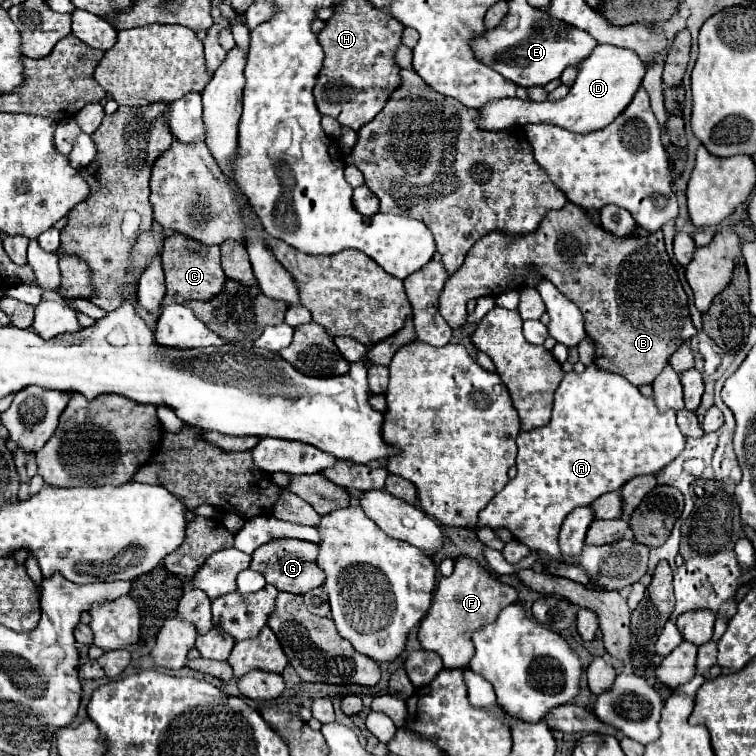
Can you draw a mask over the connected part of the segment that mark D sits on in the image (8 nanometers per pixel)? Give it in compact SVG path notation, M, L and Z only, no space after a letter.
M596 45L588 59L580 65L578 77L570 87L570 93L562 101L524 101L518 97L512 99L492 99L486 107L478 109L478 127L484 131L504 131L514 125L528 125L528 123L552 123L564 127L574 133L588 133L606 127L618 111L622 111L634 93L638 91L646 65L644 61L630 49L620 49L614 45Z

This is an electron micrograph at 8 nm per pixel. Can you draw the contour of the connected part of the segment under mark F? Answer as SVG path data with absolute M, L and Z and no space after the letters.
M462 555L456 559L454 573L450 577L440 579L432 607L428 609L426 617L420 623L418 641L424 649L438 653L446 669L464 669L468 667L474 655L474 645L470 641L470 635L478 627L492 623L498 617L498 613L504 607L512 605L514 601L516 601L516 591L510 585L500 583L496 577L492 577L490 571L482 569L474 559Z

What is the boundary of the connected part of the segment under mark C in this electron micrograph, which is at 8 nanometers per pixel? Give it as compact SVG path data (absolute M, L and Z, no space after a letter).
M172 233L164 241L164 249L160 253L160 259L162 259L164 275L166 275L164 305L182 303L182 301L188 301L188 299L208 301L208 299L216 297L226 283L226 275L220 267L218 245L204 245L204 243L198 243L196 239L190 239L186 235Z

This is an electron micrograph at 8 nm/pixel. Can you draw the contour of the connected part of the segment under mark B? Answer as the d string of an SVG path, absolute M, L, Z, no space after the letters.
M566 203L558 211L550 211L540 227L524 237L510 237L500 231L492 231L484 235L480 241L474 243L474 247L466 253L466 259L462 267L450 277L444 285L444 291L440 295L440 315L446 319L446 323L452 329L458 329L466 321L466 303L470 299L478 297L498 297L506 289L522 289L524 287L524 275L526 265L532 265L540 269L542 277L552 281L554 287L566 295L584 315L586 333L596 341L596 359L594 363L602 369L614 371L624 375L632 385L640 387L644 383L652 383L656 375L666 367L670 355L690 337L696 335L696 329L690 321L688 313L688 299L686 293L678 281L678 275L670 263L670 257L664 249L662 231L656 231L648 237L614 237L600 225L592 223L584 209Z

